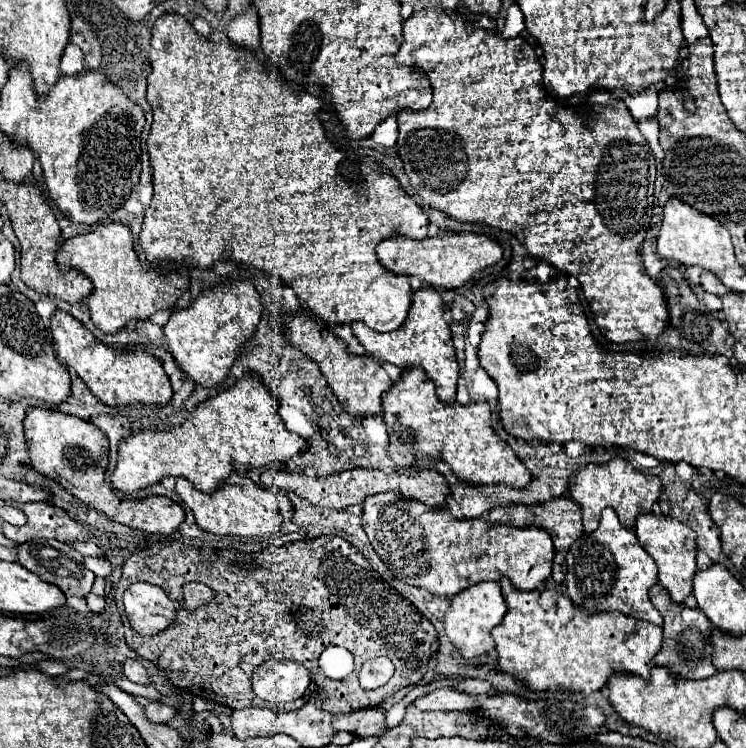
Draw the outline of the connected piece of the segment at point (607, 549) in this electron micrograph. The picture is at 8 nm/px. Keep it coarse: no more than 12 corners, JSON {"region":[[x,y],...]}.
{"region":[[612,507],[566,555],[582,609],[662,625],[654,559]]}

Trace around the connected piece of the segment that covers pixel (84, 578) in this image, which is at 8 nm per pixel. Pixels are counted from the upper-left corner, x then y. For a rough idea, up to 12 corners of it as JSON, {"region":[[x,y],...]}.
{"region":[[56,539],[18,547],[22,567],[64,591],[72,609],[96,575],[82,553]]}

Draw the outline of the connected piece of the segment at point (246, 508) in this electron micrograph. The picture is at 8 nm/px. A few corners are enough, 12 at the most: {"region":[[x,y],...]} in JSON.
{"region":[[242,473],[212,493],[176,479],[196,525],[216,535],[270,535],[292,517],[286,493]]}

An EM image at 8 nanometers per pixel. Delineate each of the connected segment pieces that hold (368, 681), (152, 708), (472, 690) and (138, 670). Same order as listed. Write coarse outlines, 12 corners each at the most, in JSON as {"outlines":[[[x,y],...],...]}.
{"outlines":[[[386,657],[368,661],[359,674],[363,689],[378,689],[394,675]],[[160,701],[146,705],[152,723],[168,723],[178,713],[176,707]],[[464,679],[456,689],[468,695],[488,693],[492,683]],[[136,659],[124,661],[124,675],[140,685],[150,685],[148,671]]]}

